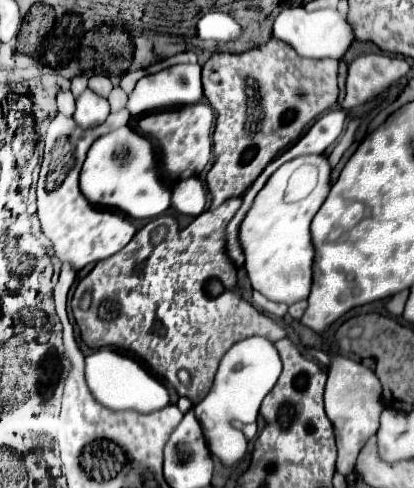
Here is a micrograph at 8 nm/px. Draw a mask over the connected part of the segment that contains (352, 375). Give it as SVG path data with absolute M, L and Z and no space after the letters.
M331 355L329 379L327 379L327 387L325 387L325 411L333 423L335 439L339 445L337 467L339 467L339 471L353 471L355 459L357 459L361 447L379 427L383 403L381 403L381 383L379 383L377 375L369 367L365 367L357 361L349 361L345 357Z

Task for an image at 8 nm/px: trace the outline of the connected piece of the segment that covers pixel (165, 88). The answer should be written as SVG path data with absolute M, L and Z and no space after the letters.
M181 63L181 65L173 65L167 67L159 73L153 73L149 77L143 77L133 93L129 95L127 101L127 109L129 113L135 115L143 115L143 113L153 113L153 111L161 111L161 109L171 109L171 107L181 107L181 105L193 105L199 103L203 99L203 87L201 87L201 67L197 63Z

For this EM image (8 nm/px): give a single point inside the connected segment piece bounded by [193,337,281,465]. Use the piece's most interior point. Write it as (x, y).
(248, 371)

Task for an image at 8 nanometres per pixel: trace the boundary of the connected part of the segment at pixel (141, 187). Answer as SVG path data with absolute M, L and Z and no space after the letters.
M127 125L99 137L91 145L81 169L81 193L89 203L117 207L133 219L153 219L171 207L171 191L157 175L153 143Z

